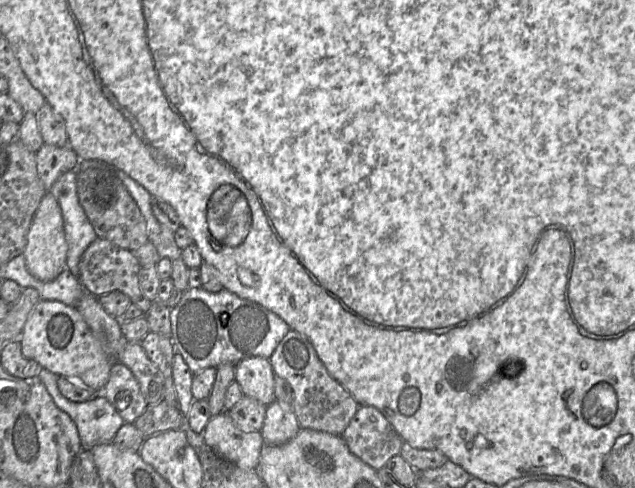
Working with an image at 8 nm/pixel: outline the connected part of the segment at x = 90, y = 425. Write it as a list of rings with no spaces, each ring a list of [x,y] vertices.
[[[41,368],[37,379],[45,385],[56,406],[76,424],[82,449],[91,450],[97,445],[111,443],[125,423],[102,394],[96,393],[86,402],[73,402],[59,391],[56,374]]]

